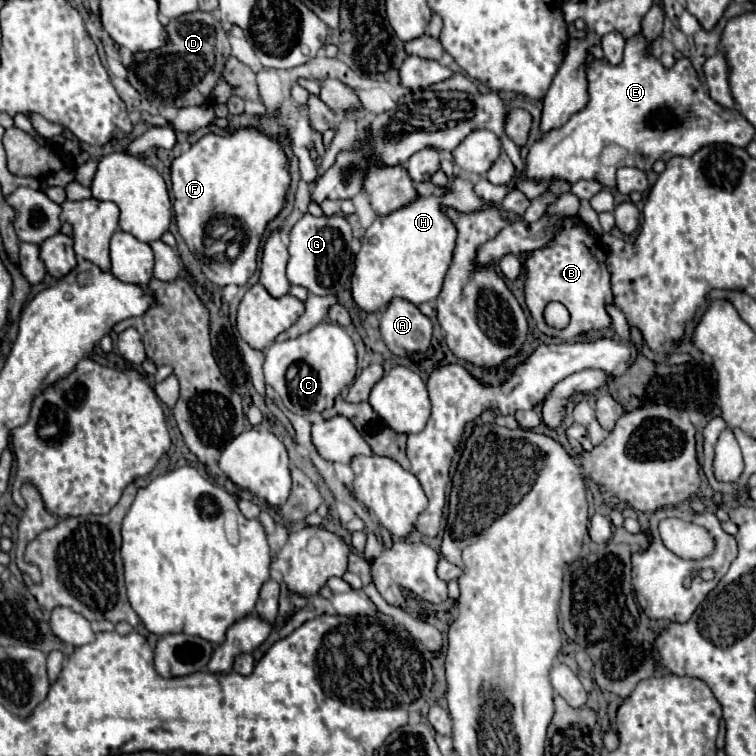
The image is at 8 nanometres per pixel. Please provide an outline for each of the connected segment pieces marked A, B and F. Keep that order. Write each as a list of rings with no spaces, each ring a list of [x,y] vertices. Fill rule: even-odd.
[[[394,298],[380,316],[380,334],[392,354],[404,356],[404,350],[426,352],[432,338],[432,322],[408,300]]]
[[[566,222],[550,246],[530,254],[526,260],[526,304],[544,334],[570,340],[578,334],[610,326],[610,316],[604,306],[606,302],[612,302],[612,290],[604,260],[606,250],[598,238],[592,236],[582,224],[574,226],[572,222]],[[548,302],[562,302],[568,308],[570,324],[566,328],[554,330],[544,322],[544,308]]]
[[[246,126],[246,128],[238,128],[232,134],[206,134],[202,136],[196,144],[192,144],[184,154],[176,156],[172,160],[172,194],[174,194],[174,216],[176,216],[176,224],[178,228],[188,228],[188,246],[192,248],[204,248],[202,238],[204,238],[204,220],[208,220],[208,216],[212,216],[212,212],[228,212],[228,216],[240,216],[240,220],[244,220],[244,224],[248,224],[248,234],[250,240],[248,244],[240,250],[240,256],[236,256],[236,260],[208,260],[208,272],[206,278],[210,282],[214,282],[216,286],[228,286],[228,284],[236,284],[236,286],[244,286],[248,282],[248,278],[256,272],[256,258],[258,258],[258,248],[260,248],[260,240],[262,234],[268,226],[268,222],[272,218],[276,218],[280,214],[280,210],[286,204],[286,194],[290,188],[290,170],[288,170],[288,156],[286,156],[286,176],[284,170],[280,170],[280,154],[286,154],[282,150],[280,140],[264,134],[258,128]]]

